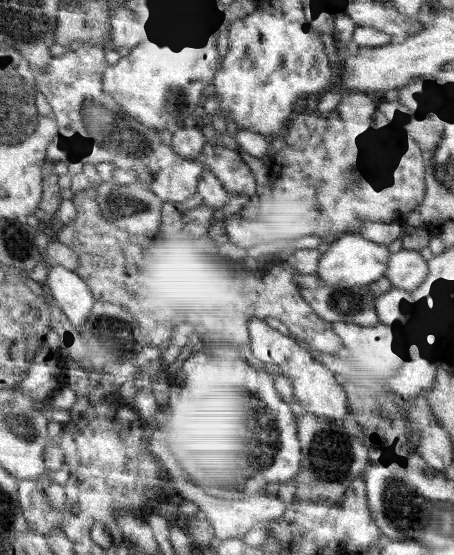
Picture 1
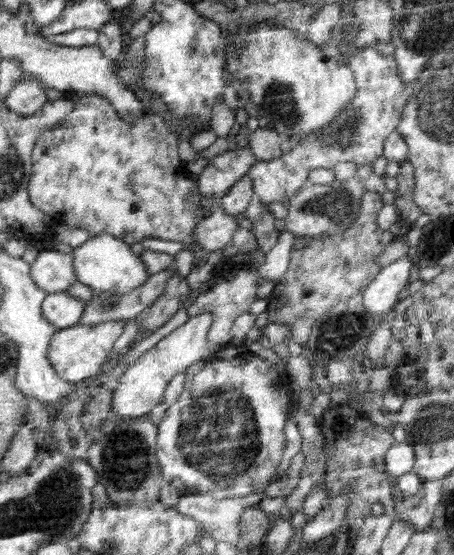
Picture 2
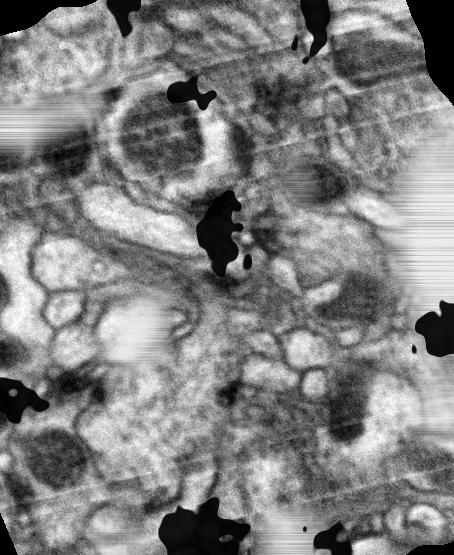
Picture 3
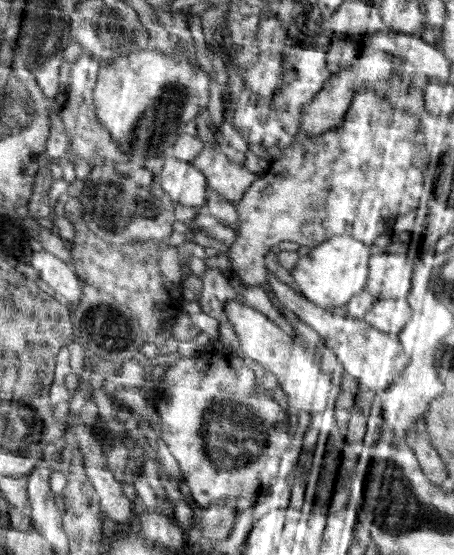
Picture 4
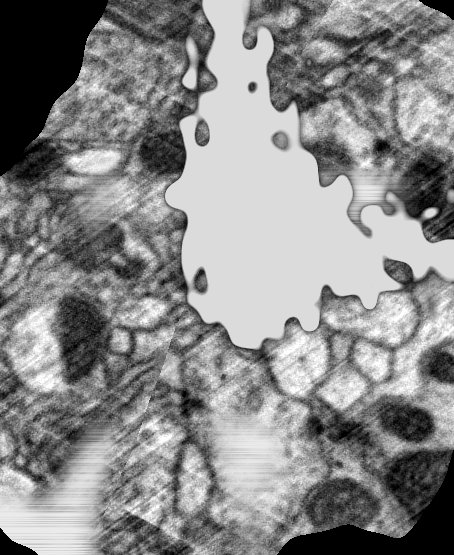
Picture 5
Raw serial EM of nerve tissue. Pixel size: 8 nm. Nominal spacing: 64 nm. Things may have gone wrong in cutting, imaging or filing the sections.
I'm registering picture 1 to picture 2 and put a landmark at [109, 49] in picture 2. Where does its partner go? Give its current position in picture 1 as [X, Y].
[344, 49]

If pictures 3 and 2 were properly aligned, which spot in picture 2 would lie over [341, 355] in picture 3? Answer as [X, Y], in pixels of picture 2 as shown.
[301, 162]

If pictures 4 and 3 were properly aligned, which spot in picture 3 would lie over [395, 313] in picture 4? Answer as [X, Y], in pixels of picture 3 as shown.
[58, 309]

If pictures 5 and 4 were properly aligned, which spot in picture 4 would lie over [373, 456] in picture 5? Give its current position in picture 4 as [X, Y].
[450, 243]

